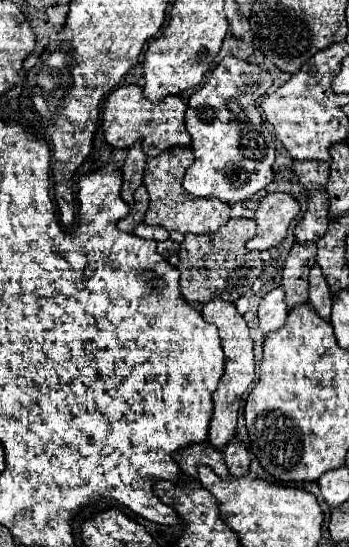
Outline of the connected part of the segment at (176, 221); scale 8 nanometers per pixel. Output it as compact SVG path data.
M173 147L163 151L157 157L147 159L145 167L145 177L143 183L151 195L149 209L145 213L145 223L147 225L161 225L167 231L181 231L181 233L215 233L221 225L229 221L229 205L223 203L217 197L193 197L189 195L181 179L191 165L193 153L189 147Z

